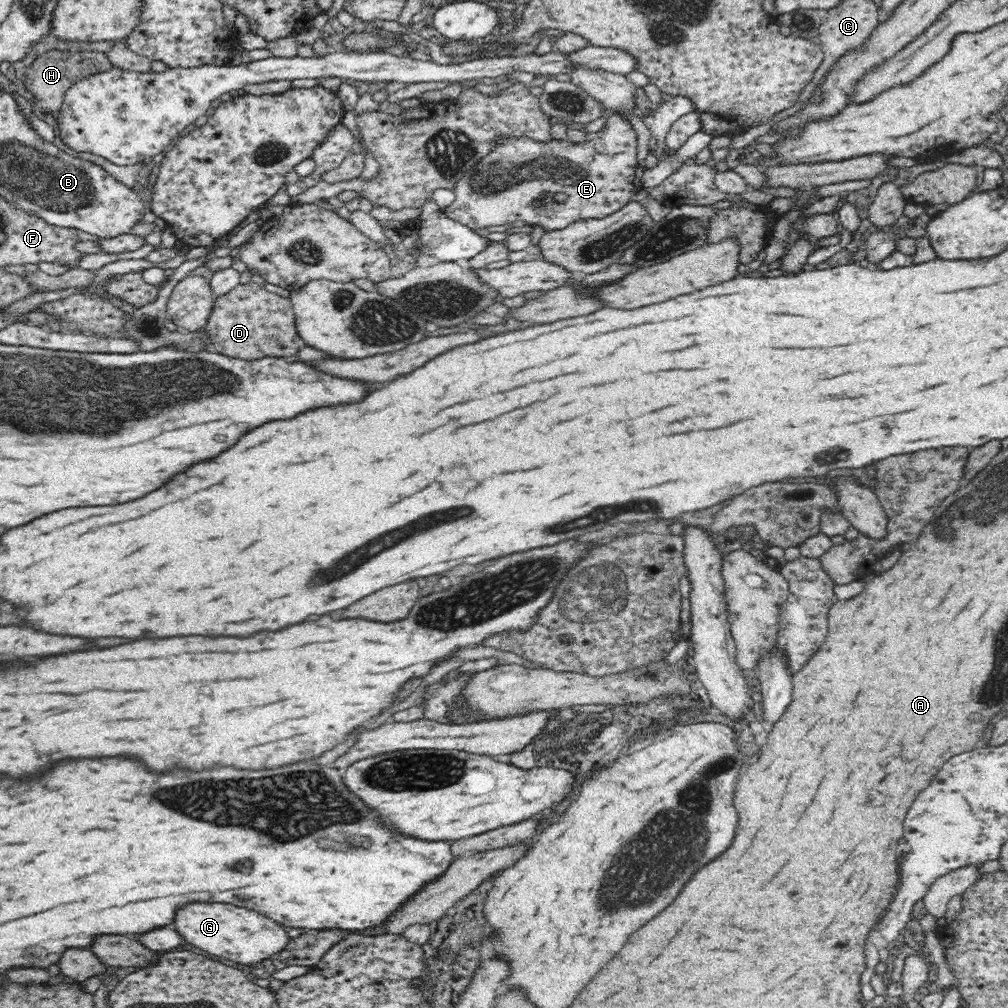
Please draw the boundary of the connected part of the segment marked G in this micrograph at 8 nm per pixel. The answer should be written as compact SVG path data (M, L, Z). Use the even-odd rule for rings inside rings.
M188 902L174 912L174 930L185 943L197 946L215 957L228 958L250 965L258 960L277 954L289 941L286 927L248 908L218 902Z

